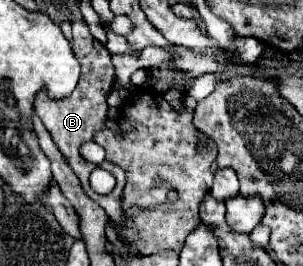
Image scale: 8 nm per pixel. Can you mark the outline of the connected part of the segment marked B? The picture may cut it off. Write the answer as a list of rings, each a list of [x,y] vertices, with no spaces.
[[[73,21],[73,53],[75,57],[81,61],[81,79],[75,87],[75,91],[67,97],[67,99],[51,99],[47,95],[47,91],[39,91],[39,95],[35,95],[35,111],[37,115],[41,117],[43,125],[47,127],[47,131],[51,133],[53,141],[57,143],[57,147],[63,151],[63,155],[67,157],[69,165],[73,167],[75,175],[79,177],[81,185],[83,185],[83,191],[95,201],[99,203],[105,213],[109,215],[109,219],[115,223],[115,231],[119,235],[119,219],[123,219],[123,209],[121,209],[121,195],[123,195],[123,187],[125,187],[125,173],[115,167],[113,163],[101,163],[99,167],[107,169],[109,173],[115,175],[117,179],[117,185],[115,189],[109,193],[109,195],[97,195],[91,187],[89,187],[89,173],[95,169],[95,163],[89,163],[87,159],[81,157],[81,145],[93,141],[95,137],[95,131],[107,127],[107,115],[109,115],[109,105],[107,105],[107,95],[113,91],[113,85],[115,85],[115,69],[113,69],[113,63],[111,63],[111,53],[107,51],[107,47],[97,41],[91,31],[89,31],[89,25],[85,21]]]

